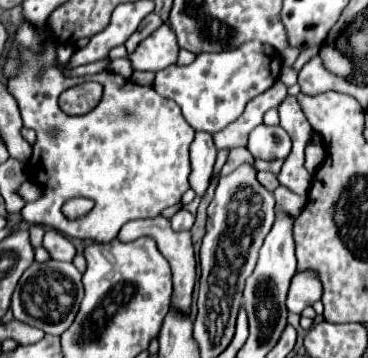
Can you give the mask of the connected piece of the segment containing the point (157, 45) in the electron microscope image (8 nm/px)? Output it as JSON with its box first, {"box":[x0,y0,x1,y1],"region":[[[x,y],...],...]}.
{"box":[127,25,179,71],"region":[[[161,25],[155,35],[149,35],[137,45],[133,53],[127,55],[131,67],[137,71],[161,71],[177,61],[179,45],[171,27]]]}

